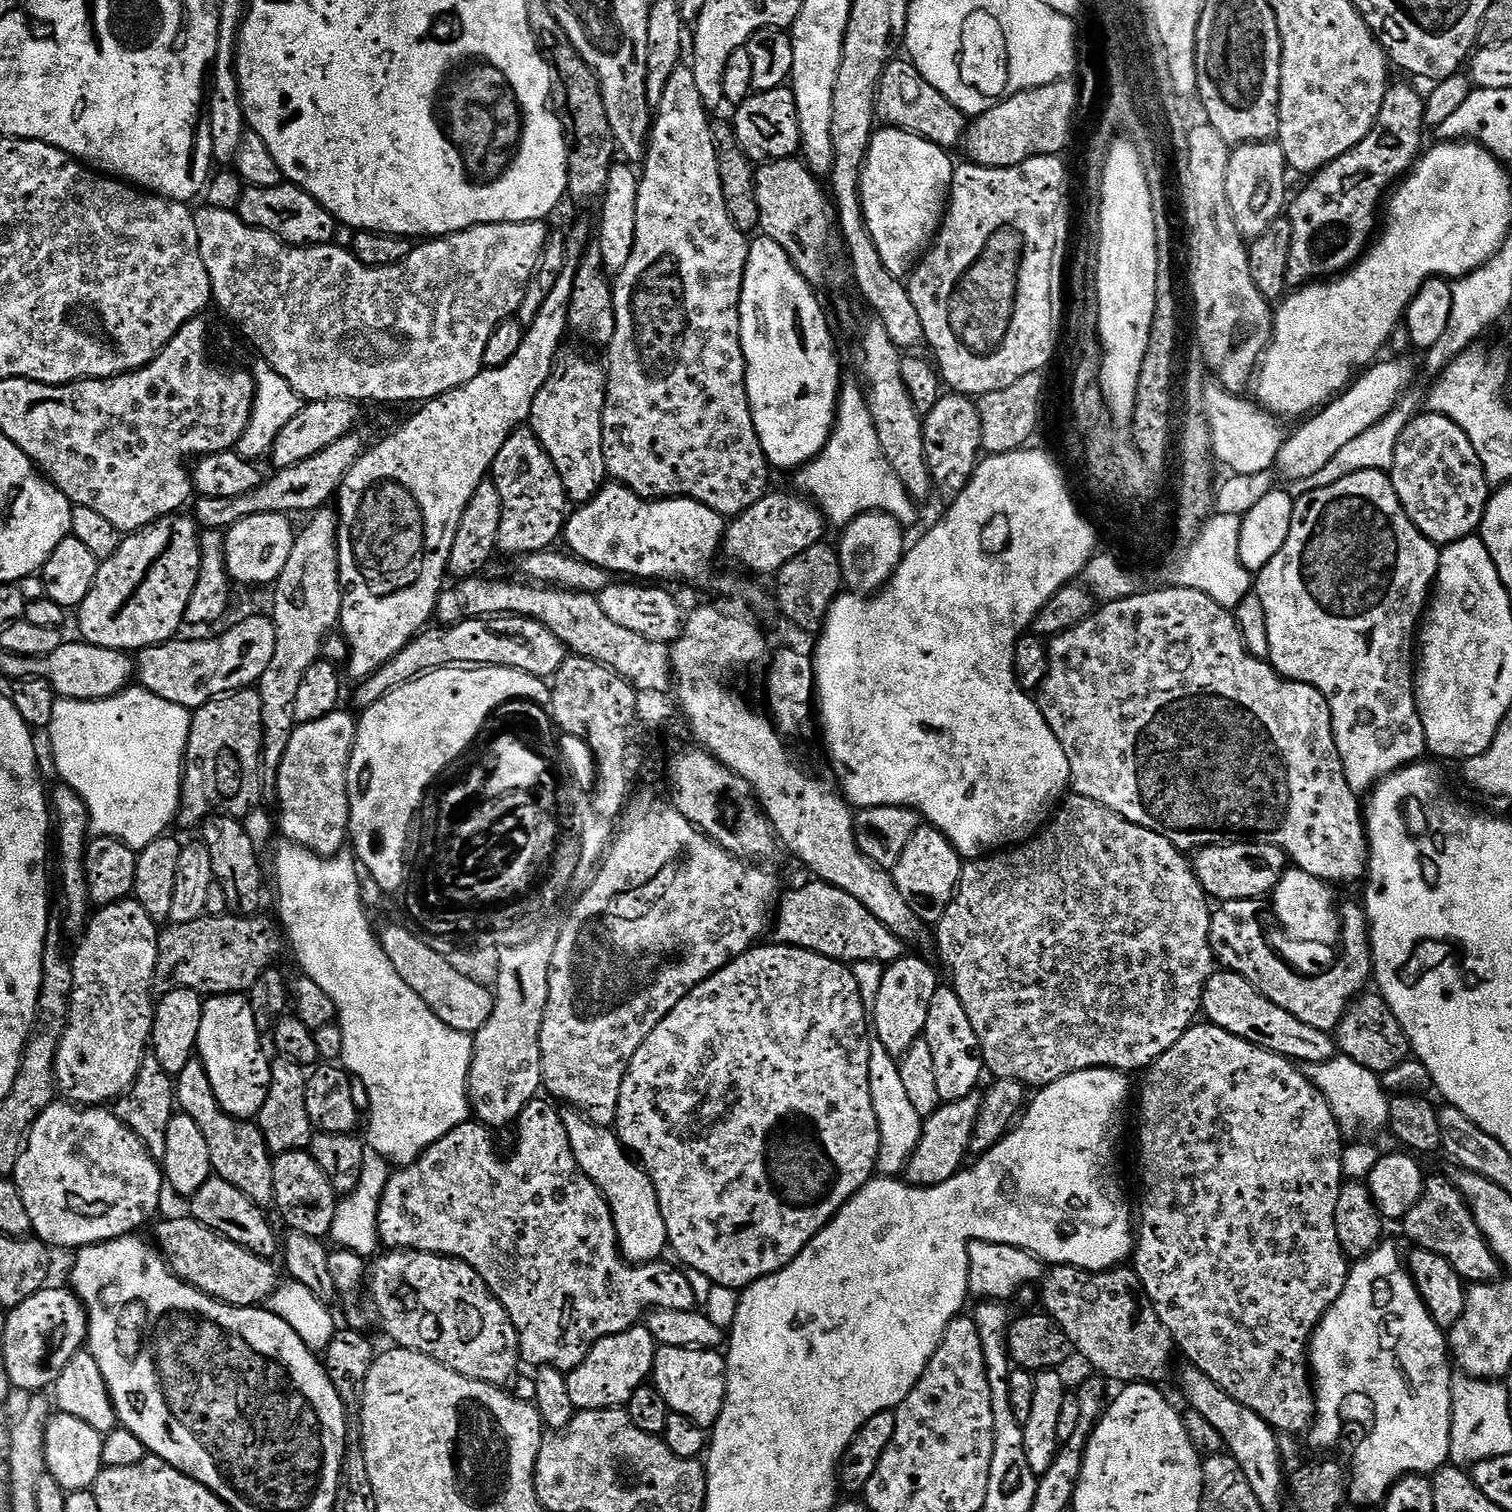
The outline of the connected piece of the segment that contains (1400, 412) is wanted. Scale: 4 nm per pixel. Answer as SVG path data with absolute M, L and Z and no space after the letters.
M1410 390L1401 397L1396 408L1382 422L1375 423L1374 426L1366 430L1365 433L1360 434L1357 438L1347 446L1342 446L1335 454L1334 458L1330 460L1322 468L1318 470L1317 474L1311 475L1310 478L1304 480L1293 481L1289 485L1288 493L1294 500L1298 497L1304 496L1306 493L1312 492L1314 489L1322 489L1328 485L1332 485L1336 481L1340 481L1344 477L1348 477L1352 473L1361 472L1364 469L1378 469L1380 471L1391 471L1393 466L1394 450L1397 448L1398 438L1401 437L1402 430L1406 428L1412 418L1417 415L1417 406L1422 402L1422 398Z

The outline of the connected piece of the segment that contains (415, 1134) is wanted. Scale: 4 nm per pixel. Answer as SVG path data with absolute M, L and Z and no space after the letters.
M284 842L281 845L280 861L276 864L276 900L280 903L278 920L282 925L282 932L287 943L289 940L292 943L293 950L296 951L296 960L300 963L299 971L303 975L309 976L314 982L318 982L318 986L322 986L322 990L326 990L326 994L336 1007L338 1023L342 1030L340 1060L343 1067L357 1081L360 1079L365 1084L364 1092L368 1095L368 1112L366 1108L366 1124L368 1120L367 1147L374 1149L380 1157L388 1161L389 1165L407 1166L413 1164L428 1147L434 1142L438 1142L438 1138L450 1134L450 1130L454 1130L459 1124L465 1123L469 1119L468 1075L472 1065L473 1037L467 1032L450 1030L450 1026L446 1026L446 1022L439 1020L430 1010L430 1006L426 1006L426 1002L422 1002L422 998L418 998L418 994L414 994L414 990L410 990L410 986L406 986L406 982L402 982L402 978L398 978L398 970L394 970L394 962L390 962L390 958L386 958L386 950L380 948L377 933L374 928L372 932L372 924L368 921L367 914L364 913L364 900L360 897L361 873L358 871L358 861L355 855L351 851L341 850L335 856L325 858L297 844Z

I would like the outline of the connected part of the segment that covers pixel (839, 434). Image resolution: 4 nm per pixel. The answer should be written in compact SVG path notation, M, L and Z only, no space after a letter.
M845 383L840 390L840 403L836 406L836 424L832 427L832 437L820 453L795 473L796 484L805 497L811 498L824 513L827 523L847 526L859 516L868 512L882 512L886 516L893 516L901 526L909 526L916 520L917 501L908 495L906 486L898 482L898 474L886 462L882 454L882 442L878 442L878 434L872 425L872 415L868 409L865 393L859 383Z

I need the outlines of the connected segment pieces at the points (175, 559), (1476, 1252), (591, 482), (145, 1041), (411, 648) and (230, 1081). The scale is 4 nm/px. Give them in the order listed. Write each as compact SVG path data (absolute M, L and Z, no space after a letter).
M184 515L163 516L141 532L125 535L116 553L97 567L94 586L78 609L83 643L132 654L137 650L165 644L179 633L176 631L184 624L187 603L195 592L195 584L201 581L202 573L201 529L195 519Z
M1429 1175L1425 1179L1422 1198L1418 1198L1418 1202L1414 1202L1414 1210L1404 1216L1402 1227L1415 1247L1430 1250L1430 1254L1438 1254L1438 1258L1446 1258L1460 1279L1469 1285L1486 1284L1501 1275L1500 1261L1492 1253L1492 1247L1488 1245L1482 1230L1478 1230L1462 1194L1447 1175Z
M561 347L560 353L556 355L550 378L546 378L542 390L538 390L538 394L532 400L530 427L538 442L542 442L550 462L554 462L554 470L558 470L558 478L562 478L569 505L579 506L589 504L609 479L606 458L602 450L602 418L608 389L608 373L601 361L599 364L598 361L583 356L578 349L568 347Z
M135 898L97 907L83 929L84 941L72 956L72 1005L68 1025L56 1051L56 1086L65 1101L77 1106L108 1106L136 1081L152 1039L154 993L152 979L158 962L158 926Z
M489 616L479 620L463 620L461 624L432 626L411 640L401 652L394 654L394 658L390 658L382 670L375 672L368 680L359 681L352 700L357 704L357 709L369 708L403 684L409 684L427 672L437 672L440 668L509 668L522 670L531 676L551 678L565 658L564 643L534 618Z
M247 995L209 996L204 1000L202 1026L198 1026L196 1043L198 1059L204 1063L214 1098L218 1098L222 1110L239 1120L251 1121L259 1117L262 1102L266 1102L270 1090L272 1066L260 1039L262 1033Z

